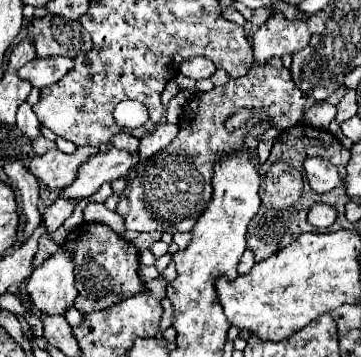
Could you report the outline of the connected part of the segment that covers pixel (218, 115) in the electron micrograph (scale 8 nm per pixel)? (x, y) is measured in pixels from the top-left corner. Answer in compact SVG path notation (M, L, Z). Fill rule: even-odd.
M273 57L269 65L253 63L249 73L241 79L229 79L227 85L213 87L207 93L195 93L187 103L187 109L181 119L179 137L167 145L157 157L149 157L149 161L141 161L137 165L137 175L129 179L127 189L121 193L115 213L119 213L125 221L125 229L131 231L167 231L167 233L185 233L191 231L199 213L205 209L213 195L211 177L213 165L223 153L233 153L241 149L247 131L253 127L253 121L247 121L235 133L225 129L225 121L239 109L251 107L267 111L268 117L279 130L289 129L301 121L305 95L293 85L289 69L283 67L279 57ZM269 103L275 107L285 108L285 112L272 113Z

